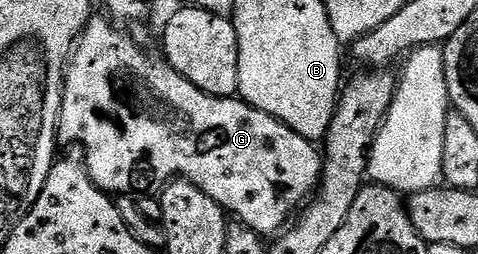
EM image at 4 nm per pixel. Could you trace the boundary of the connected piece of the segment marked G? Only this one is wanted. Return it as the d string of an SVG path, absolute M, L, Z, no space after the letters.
M91 16L90 22L86 24L82 36L79 37L78 43L74 47L70 63L66 66L66 86L62 96L60 119L58 120L59 142L66 147L71 145L82 147L86 153L86 169L90 173L90 178L96 183L96 187L107 195L125 195L127 193L150 195L161 190L167 183L181 179L200 187L200 191L204 191L204 195L208 195L208 199L212 199L221 209L226 210L231 218L237 219L241 224L248 226L252 231L256 231L263 238L273 238L287 228L291 218L303 208L304 203L310 200L318 188L318 182L322 175L323 158L319 146L313 141L304 139L272 115L254 109L248 102L239 99L237 96L213 97L204 91L200 91L200 87L196 87L188 79L184 79L184 75L177 73L164 59L158 58L157 61L156 58L149 57L128 34L121 33L121 31L126 31L119 28L113 20L107 19L105 16L102 17Z

